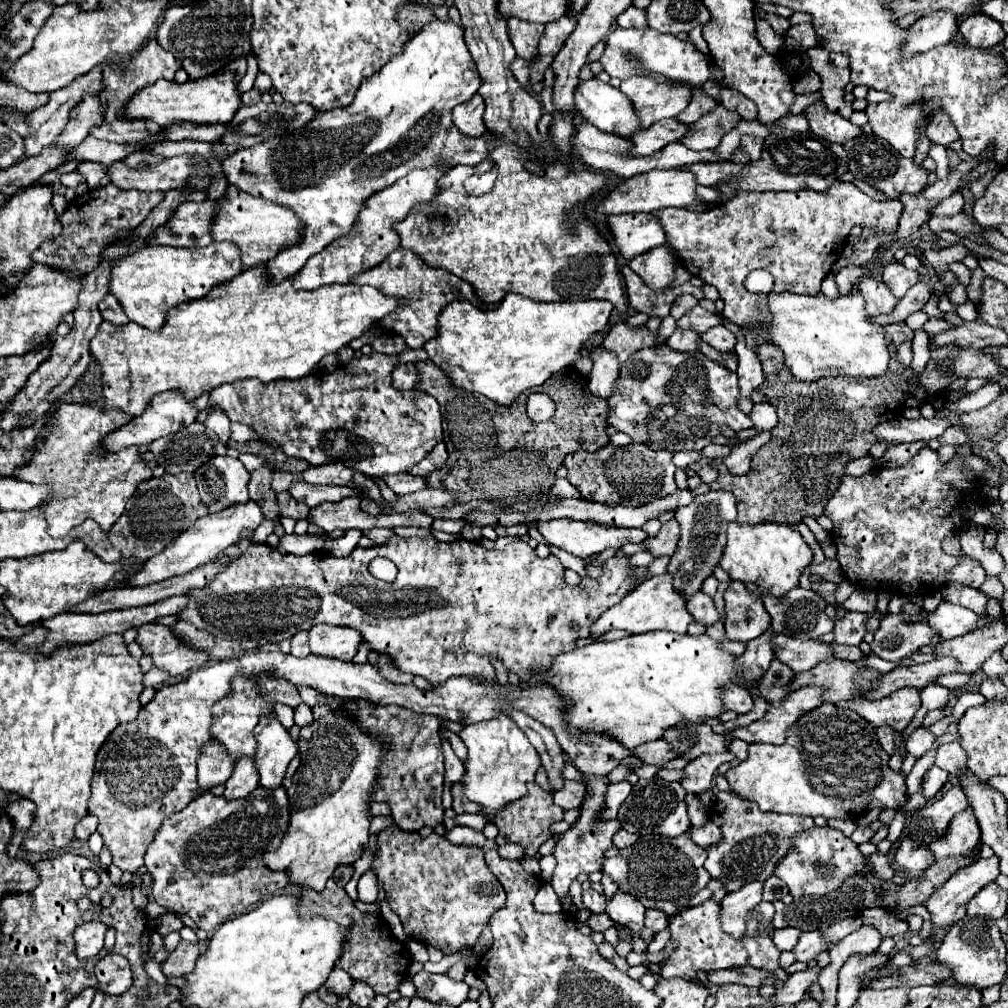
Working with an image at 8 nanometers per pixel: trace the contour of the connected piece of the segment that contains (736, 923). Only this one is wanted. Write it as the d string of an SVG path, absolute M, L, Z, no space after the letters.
M761 882L745 884L739 892L727 894L719 906L721 906L721 928L733 938L745 936L745 918L751 910L757 908L761 902Z

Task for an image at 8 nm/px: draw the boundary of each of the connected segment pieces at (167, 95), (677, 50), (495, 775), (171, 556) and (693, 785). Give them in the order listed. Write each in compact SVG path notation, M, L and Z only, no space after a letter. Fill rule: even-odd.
M223 72L217 76L207 76L207 78L199 78L199 80L189 80L185 84L177 84L177 82L169 82L169 80L157 80L151 86L145 86L143 90L135 92L123 112L119 112L117 116L121 116L123 120L153 120L159 126L167 128L171 124L183 124L183 122L191 122L191 124L227 124L233 114L239 110L241 106L241 98L237 94L237 80L233 72Z
M651 28L613 30L607 36L607 48L605 48L605 54L601 56L601 64L611 78L619 78L619 80L627 80L631 76L645 76L647 72L659 72L669 78L685 80L693 86L703 86L711 78L711 66L705 54L701 54L693 44L677 40L673 34L661 34Z
M509 716L463 726L459 736L467 746L467 758L463 762L465 774L461 778L463 794L481 806L481 814L487 822L493 822L509 802L515 802L527 794L525 784L535 780L535 772L541 766L539 754Z
M249 500L247 504L231 506L227 510L217 512L217 514L205 514L195 524L191 524L185 532L181 532L163 552L159 552L151 560L147 560L145 568L129 578L129 586L147 586L147 584L153 584L153 582L161 582L161 580L167 580L167 578L173 578L173 576L187 574L193 568L213 560L225 548L237 544L243 530L255 530L263 520L265 520L263 512L261 512L259 504L253 502L253 500Z
M719 752L719 754L705 754L705 756L699 756L695 760L691 760L683 772L683 780L681 780L681 786L691 792L691 794L701 794L705 790L709 790L713 786L713 776L717 772L717 768L723 764L723 762L731 762L735 756L731 752Z

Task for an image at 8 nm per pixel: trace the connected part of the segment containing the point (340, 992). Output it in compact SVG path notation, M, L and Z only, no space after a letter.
M333 968L331 974L329 974L329 978L327 978L327 982L317 992L323 998L323 1002L335 1004L341 996L347 996L351 984L353 984L353 980L351 980L351 976L345 970Z

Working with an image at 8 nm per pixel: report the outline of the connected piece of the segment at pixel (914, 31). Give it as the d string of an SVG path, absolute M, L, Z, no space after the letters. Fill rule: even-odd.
M939 10L927 16L921 16L907 32L907 38L903 42L901 56L913 58L921 52L929 52L931 48L949 44L953 40L953 34L957 32L957 16Z

